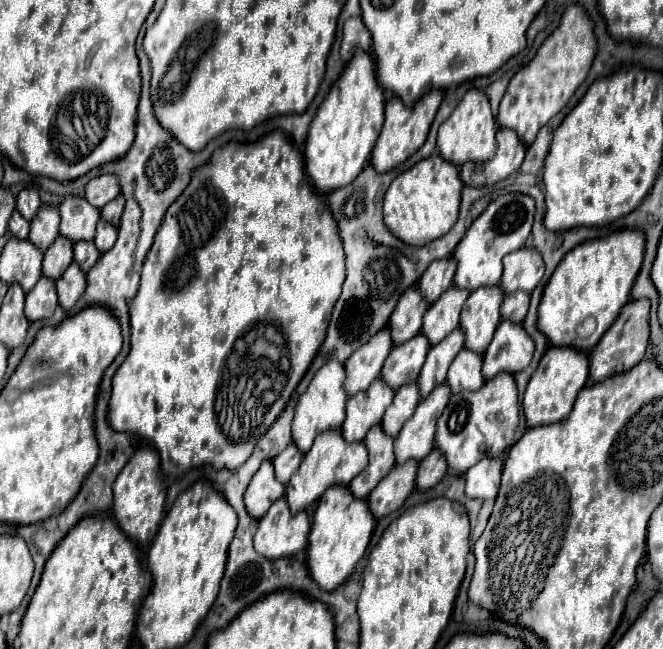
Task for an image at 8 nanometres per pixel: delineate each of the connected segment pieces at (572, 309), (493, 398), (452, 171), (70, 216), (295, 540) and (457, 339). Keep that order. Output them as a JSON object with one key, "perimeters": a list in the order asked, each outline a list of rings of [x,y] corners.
{"perimeters":[[[[618,230],[606,238],[586,240],[564,256],[564,260],[552,274],[552,280],[548,280],[544,288],[544,300],[540,302],[536,320],[536,326],[540,328],[540,332],[544,332],[544,336],[548,336],[552,346],[568,346],[580,352],[590,352],[600,342],[604,332],[612,326],[612,320],[616,320],[616,316],[620,314],[620,308],[630,298],[634,278],[642,266],[644,246],[646,240],[642,230]]],[[[500,372],[492,380],[488,380],[476,392],[460,392],[452,394],[442,416],[438,418],[436,426],[436,448],[444,454],[448,468],[452,472],[466,472],[482,458],[498,458],[510,448],[516,440],[516,426],[518,426],[518,392],[516,382],[510,372]]],[[[434,154],[420,160],[410,170],[396,176],[384,196],[384,224],[404,244],[426,246],[428,242],[444,236],[458,218],[462,180],[458,166]]],[[[66,196],[60,204],[60,234],[70,242],[94,240],[100,210],[94,208],[84,196]]],[[[280,498],[260,520],[254,536],[254,548],[270,560],[292,556],[304,550],[304,546],[308,544],[308,532],[310,520],[306,512],[292,516],[286,500]]],[[[456,328],[440,344],[430,348],[422,372],[418,376],[420,398],[426,398],[436,386],[446,382],[446,370],[462,348],[464,348],[464,332],[460,328]]]]}

